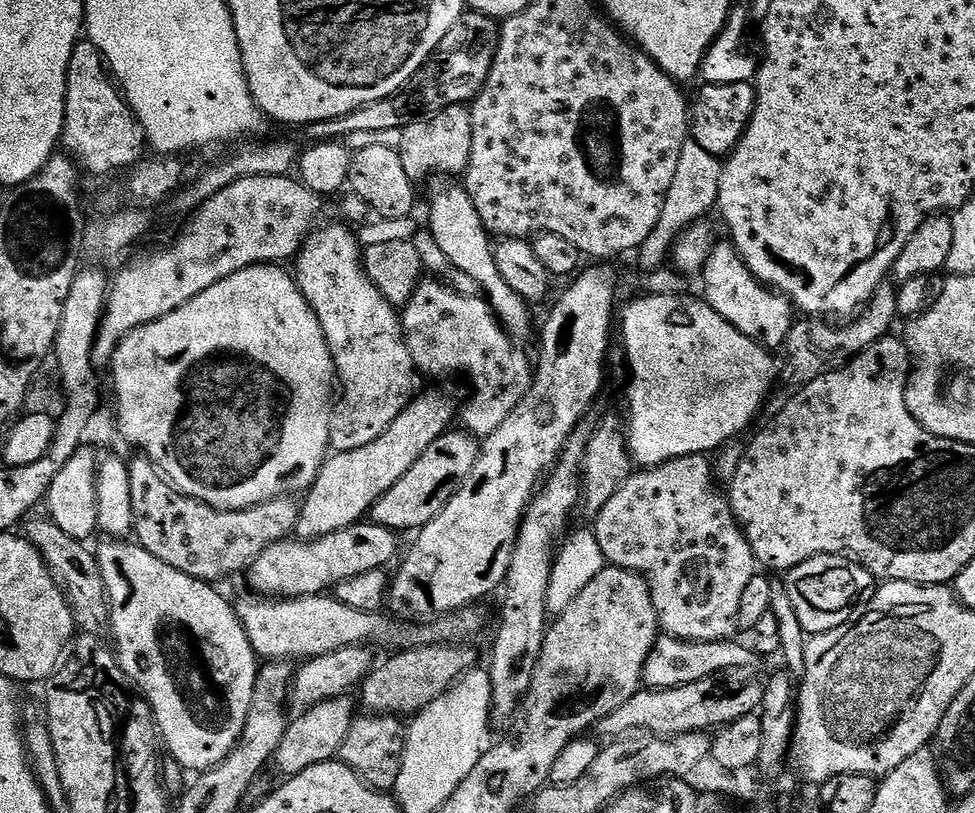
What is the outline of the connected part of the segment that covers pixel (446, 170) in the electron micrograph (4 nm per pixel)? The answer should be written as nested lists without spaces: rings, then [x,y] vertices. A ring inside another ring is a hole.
[[[465,105],[446,107],[430,117],[414,120],[402,128],[402,141],[397,150],[406,176],[419,182],[430,176],[463,173],[473,148],[471,111]]]

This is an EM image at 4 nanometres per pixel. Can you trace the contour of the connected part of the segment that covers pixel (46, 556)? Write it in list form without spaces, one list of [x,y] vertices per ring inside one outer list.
[[[51,518],[43,519],[29,519],[23,525],[24,539],[29,540],[36,547],[38,554],[52,571],[56,584],[68,599],[68,605],[76,619],[77,629],[85,636],[103,637],[110,628],[110,610],[106,586],[102,582],[102,570],[96,561],[96,552],[88,549],[89,545],[85,541],[70,538],[70,534],[61,530]]]

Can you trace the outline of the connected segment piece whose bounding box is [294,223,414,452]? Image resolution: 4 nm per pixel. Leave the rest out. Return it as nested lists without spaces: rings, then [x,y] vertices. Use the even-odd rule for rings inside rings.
[[[343,223],[340,224],[332,224],[329,228],[321,227],[313,232],[294,260],[296,285],[300,287],[300,293],[314,310],[332,351],[332,361],[336,363],[334,380],[338,385],[338,395],[332,405],[328,439],[332,452],[358,450],[358,446],[367,446],[369,442],[374,442],[374,438],[378,438],[378,434],[386,431],[390,422],[394,422],[394,418],[402,414],[414,392],[414,365],[408,343],[404,340],[401,313],[379,292],[364,272],[362,245],[357,233],[343,228],[348,227]]]

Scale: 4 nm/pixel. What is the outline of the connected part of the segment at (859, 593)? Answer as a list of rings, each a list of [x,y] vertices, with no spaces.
[[[815,556],[789,570],[786,573],[786,580],[786,591],[790,602],[796,608],[798,622],[805,634],[812,636],[853,623],[861,615],[862,610],[867,609],[868,603],[872,601],[872,594],[878,587],[876,577],[870,575],[856,561],[849,560],[847,556]]]

